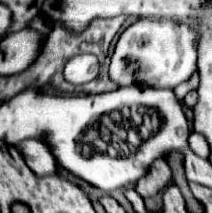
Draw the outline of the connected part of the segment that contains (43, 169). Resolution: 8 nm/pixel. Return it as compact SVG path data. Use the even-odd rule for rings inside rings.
M27 138L21 142L21 154L27 162L27 166L37 174L37 176L47 176L51 172L57 170L55 164L55 156L51 156L51 150L47 148L45 142L35 140L35 138Z

